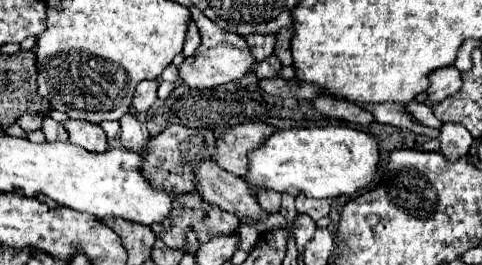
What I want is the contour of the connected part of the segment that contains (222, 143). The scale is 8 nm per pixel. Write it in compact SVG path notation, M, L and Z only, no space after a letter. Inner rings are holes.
M260 121L236 125L216 139L216 153L212 155L212 161L228 173L244 175L248 165L248 153L260 147L264 139L268 139L274 131L274 127Z

